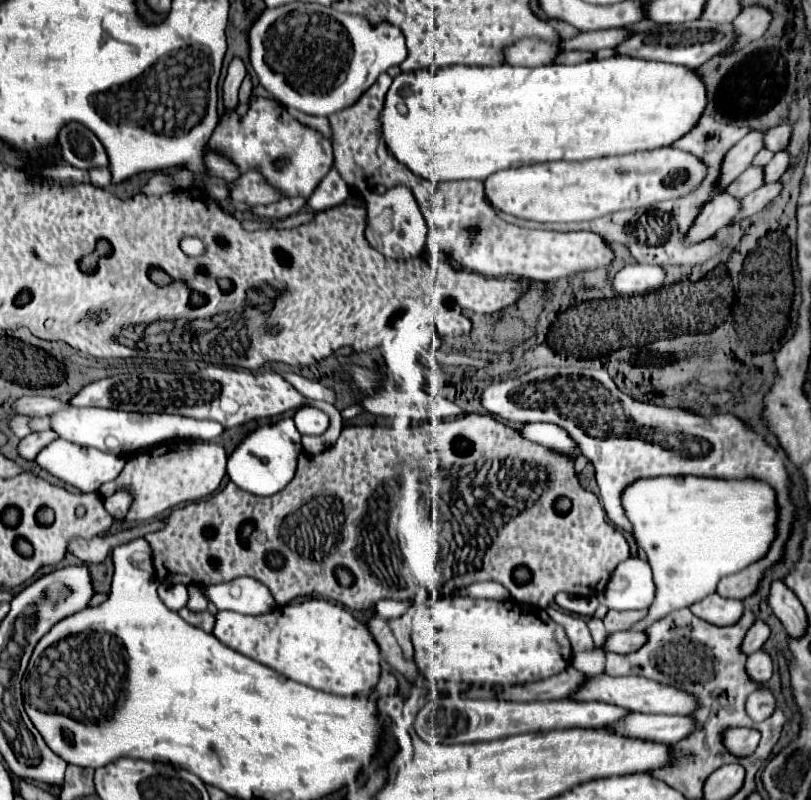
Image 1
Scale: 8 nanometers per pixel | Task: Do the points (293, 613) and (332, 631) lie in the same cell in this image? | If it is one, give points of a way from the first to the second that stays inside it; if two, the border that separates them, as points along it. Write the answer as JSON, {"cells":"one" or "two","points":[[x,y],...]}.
{"cells":"one","points":[[313,631]]}

